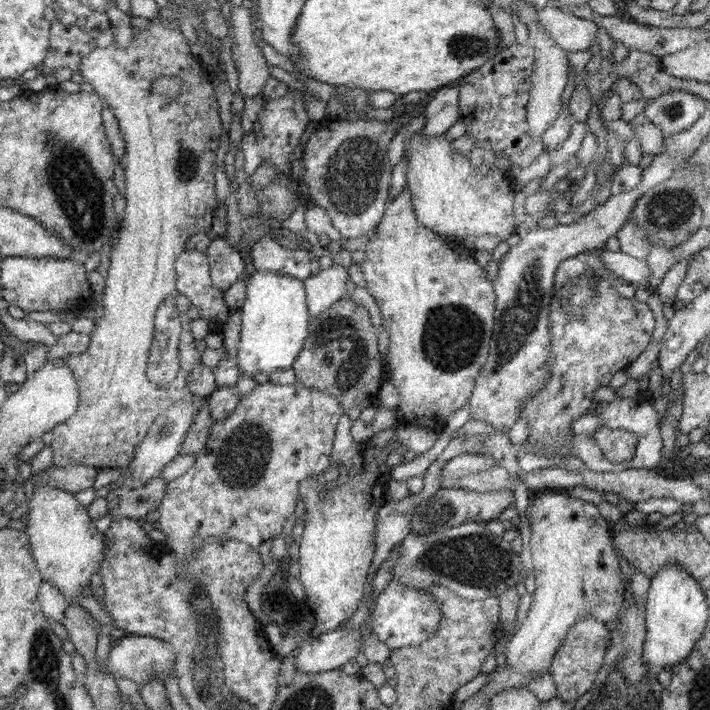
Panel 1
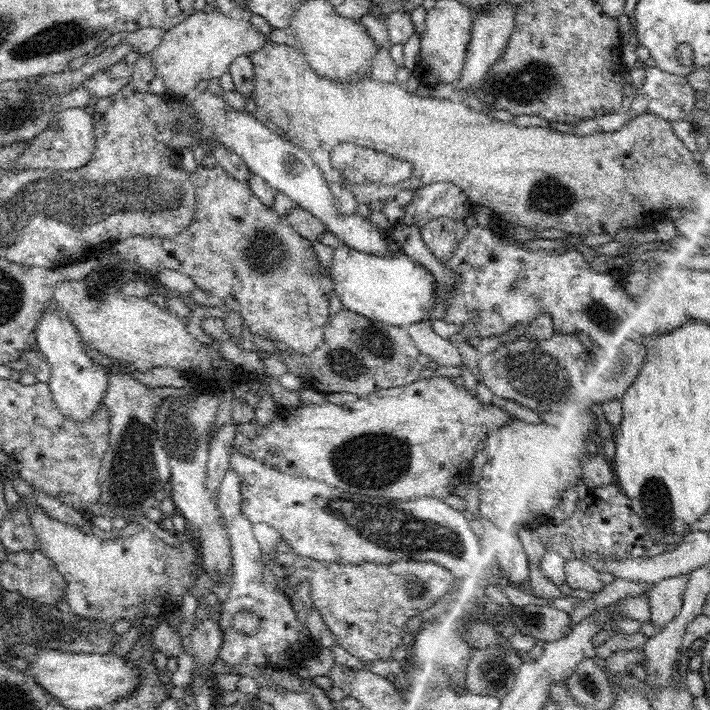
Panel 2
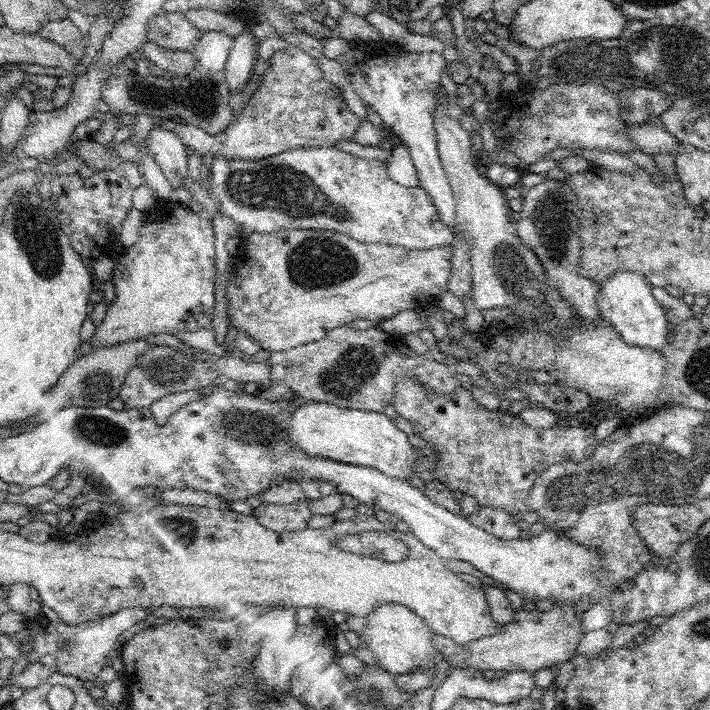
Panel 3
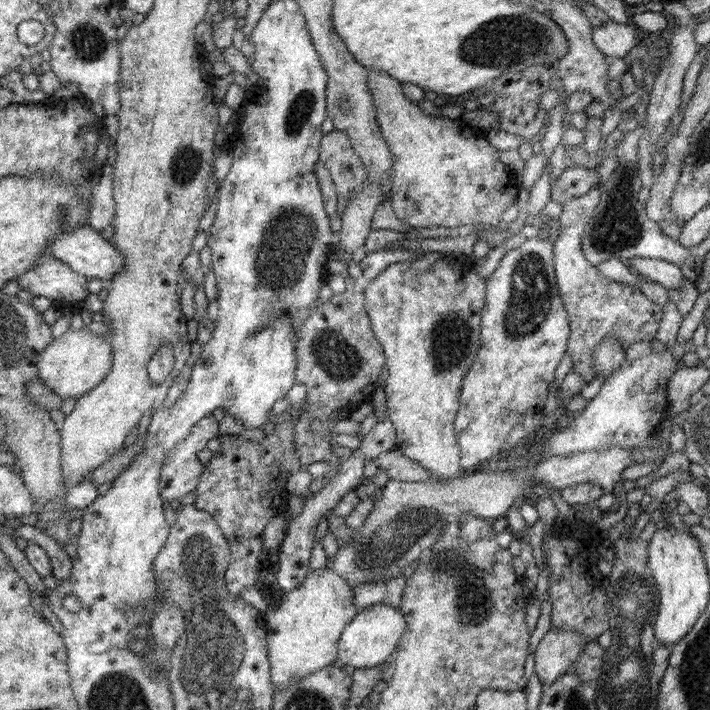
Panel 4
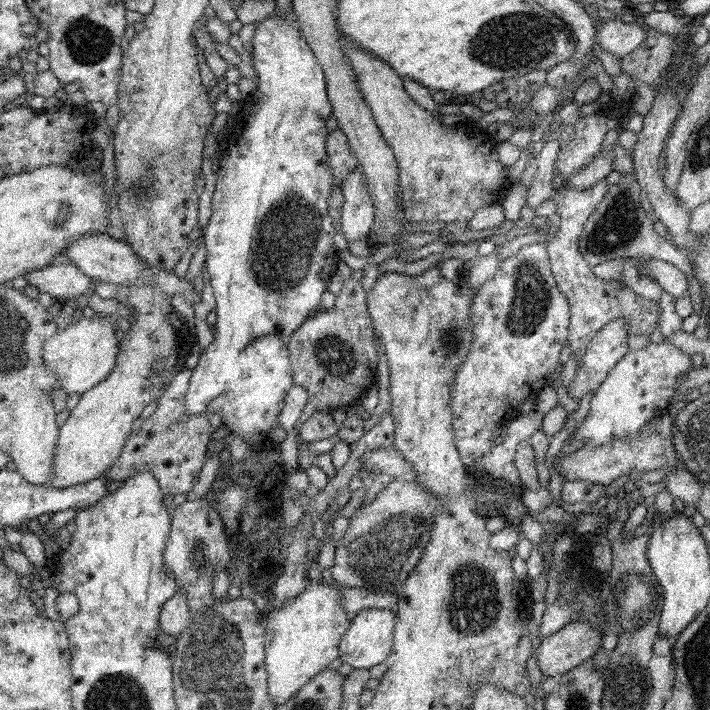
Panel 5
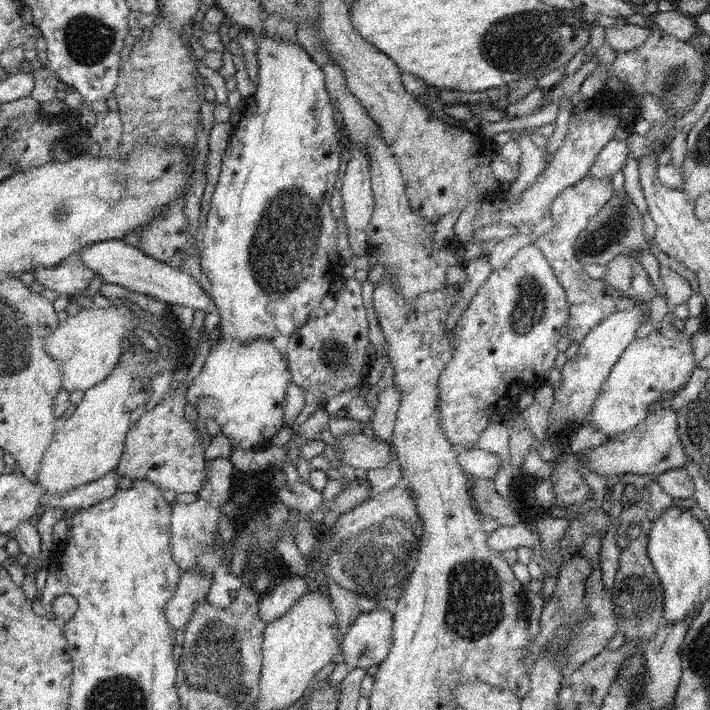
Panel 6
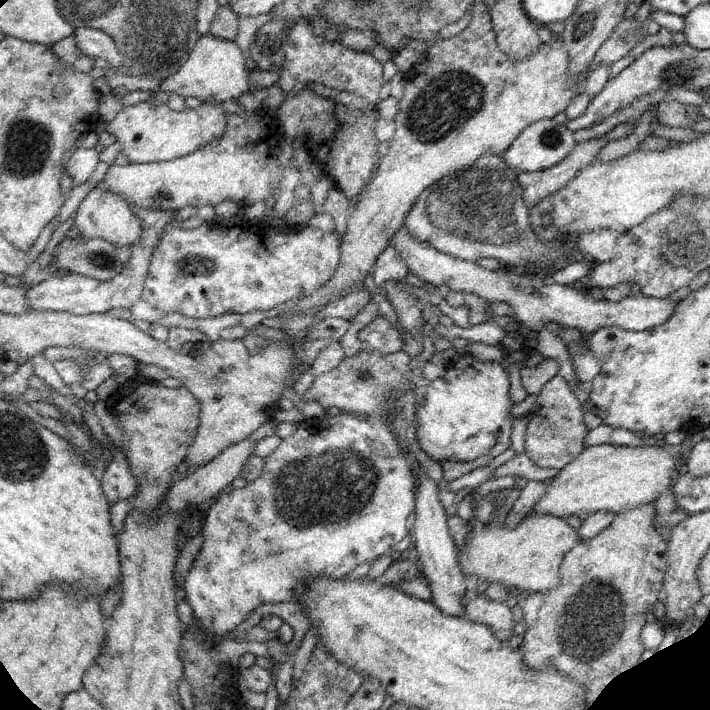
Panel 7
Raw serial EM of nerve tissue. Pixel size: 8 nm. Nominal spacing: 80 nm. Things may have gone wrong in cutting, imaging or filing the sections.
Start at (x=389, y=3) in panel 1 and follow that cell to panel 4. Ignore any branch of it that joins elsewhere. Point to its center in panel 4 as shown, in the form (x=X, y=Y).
(x=445, y=26)

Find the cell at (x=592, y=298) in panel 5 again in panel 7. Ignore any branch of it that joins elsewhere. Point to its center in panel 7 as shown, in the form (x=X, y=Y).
(x=64, y=292)

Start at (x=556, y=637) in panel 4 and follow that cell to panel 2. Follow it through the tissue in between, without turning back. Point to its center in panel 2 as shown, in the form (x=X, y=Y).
(x=20, y=537)

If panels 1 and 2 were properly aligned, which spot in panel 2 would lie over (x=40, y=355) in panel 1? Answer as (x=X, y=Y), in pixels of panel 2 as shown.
(x=372, y=30)

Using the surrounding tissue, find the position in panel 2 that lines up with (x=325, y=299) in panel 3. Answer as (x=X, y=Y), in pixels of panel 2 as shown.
(x=371, y=425)

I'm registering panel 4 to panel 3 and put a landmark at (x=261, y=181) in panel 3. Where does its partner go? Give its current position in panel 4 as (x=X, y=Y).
(x=536, y=285)

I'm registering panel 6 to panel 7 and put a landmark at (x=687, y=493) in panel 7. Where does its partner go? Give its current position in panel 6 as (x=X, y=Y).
(x=12, y=496)

